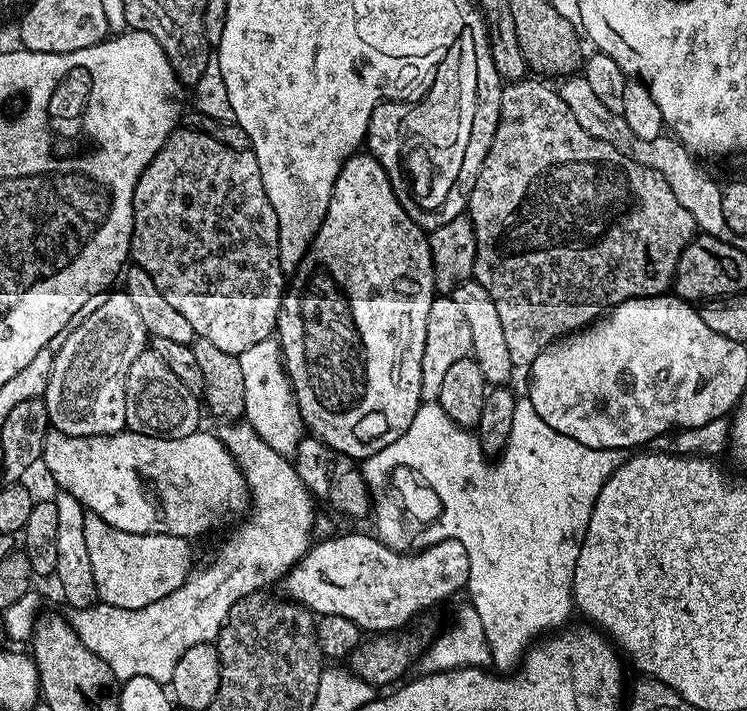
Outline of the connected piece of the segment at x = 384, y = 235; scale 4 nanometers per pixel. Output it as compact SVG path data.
M357 154L351 156L342 166L338 174L338 182L334 186L334 194L330 198L326 218L316 230L312 247L304 255L300 265L296 267L294 275L287 281L275 331L280 343L280 351L283 352L283 364L287 369L288 380L292 384L295 402L300 407L305 429L322 443L328 444L333 452L341 457L349 456L352 460L363 462L374 454L378 454L382 446L390 446L390 442L406 434L410 422L414 422L414 414L418 414L420 409L422 354L426 350L426 322L430 318L432 301L438 295L436 283L432 277L432 251L428 238L429 233L415 224L400 199L395 196L386 170L372 155Z

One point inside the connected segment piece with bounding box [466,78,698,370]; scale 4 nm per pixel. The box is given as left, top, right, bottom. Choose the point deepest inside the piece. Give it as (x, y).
(567, 227)

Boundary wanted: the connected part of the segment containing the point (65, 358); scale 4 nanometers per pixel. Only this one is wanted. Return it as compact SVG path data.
M123 290L109 291L99 303L83 319L73 323L67 335L59 341L60 349L55 349L49 385L46 386L42 397L48 411L49 425L70 438L74 436L107 438L113 436L115 432L125 431L126 374L130 374L134 358L138 358L138 354L146 351L146 345L150 340L146 326L142 326L142 317L138 315L138 309Z

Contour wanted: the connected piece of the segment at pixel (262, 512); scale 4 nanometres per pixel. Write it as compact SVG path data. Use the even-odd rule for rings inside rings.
M224 422L219 427L218 439L226 446L228 455L236 460L238 471L244 475L246 492L251 504L250 515L247 517L249 520L221 546L216 561L206 565L201 572L193 571L188 580L182 582L178 590L166 594L166 598L158 598L158 602L139 607L138 610L126 610L125 607L112 607L98 602L90 607L69 611L68 621L72 629L88 650L93 650L110 666L117 681L123 682L132 677L148 677L165 686L169 685L179 659L191 646L213 643L219 636L234 602L248 594L267 589L270 586L267 584L274 583L276 579L277 583L287 576L289 570L299 564L314 543L312 523L316 520L316 508L312 505L314 500L307 486L296 472L295 463L287 455L271 448L247 422Z

